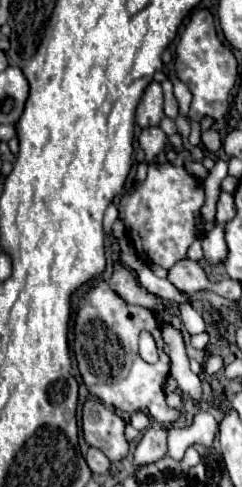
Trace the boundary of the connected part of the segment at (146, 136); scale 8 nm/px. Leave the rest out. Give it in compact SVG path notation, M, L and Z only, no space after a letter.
M145 128L139 134L139 144L149 160L151 154L159 154L167 146L167 134L161 128Z

